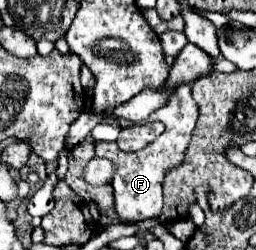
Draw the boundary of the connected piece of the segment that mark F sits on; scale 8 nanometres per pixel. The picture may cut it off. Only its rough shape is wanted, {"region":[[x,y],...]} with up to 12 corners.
{"region":[[179,84],[151,114],[167,132],[139,152],[95,142],[115,164],[115,210],[125,220],[161,214],[161,184],[181,166],[197,106]]}

